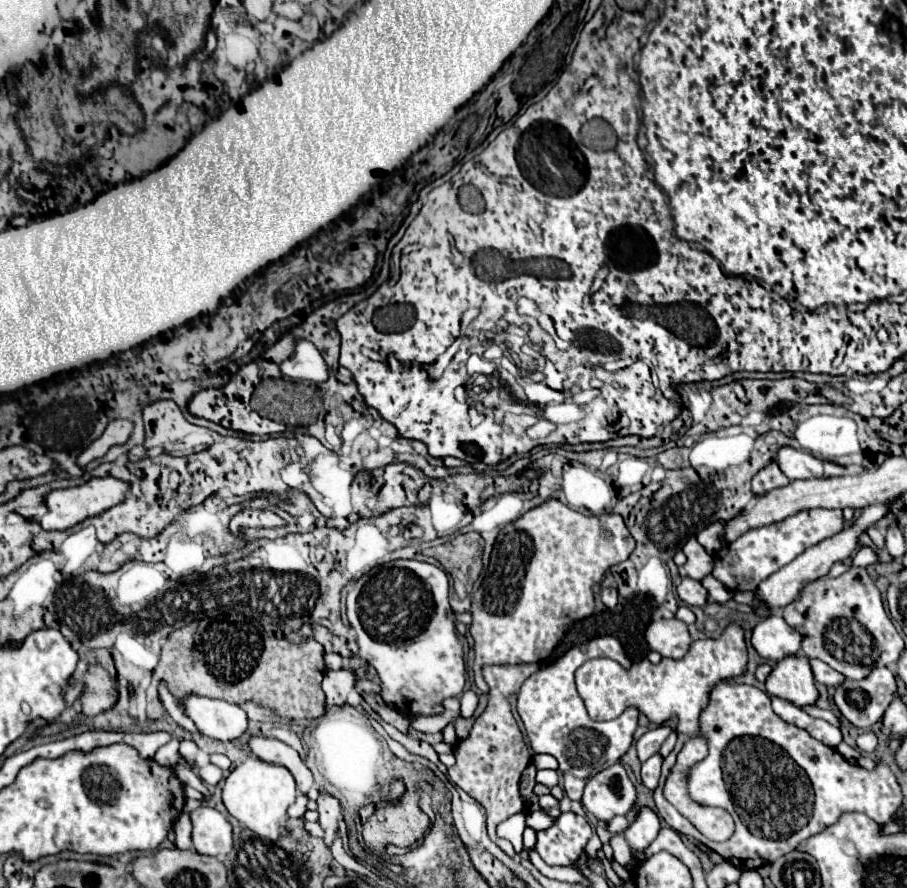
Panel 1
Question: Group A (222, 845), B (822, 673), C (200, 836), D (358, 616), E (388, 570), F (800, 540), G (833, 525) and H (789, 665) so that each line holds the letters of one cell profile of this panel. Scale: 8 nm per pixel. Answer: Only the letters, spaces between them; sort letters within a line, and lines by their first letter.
A C
B
D E
F G
H

